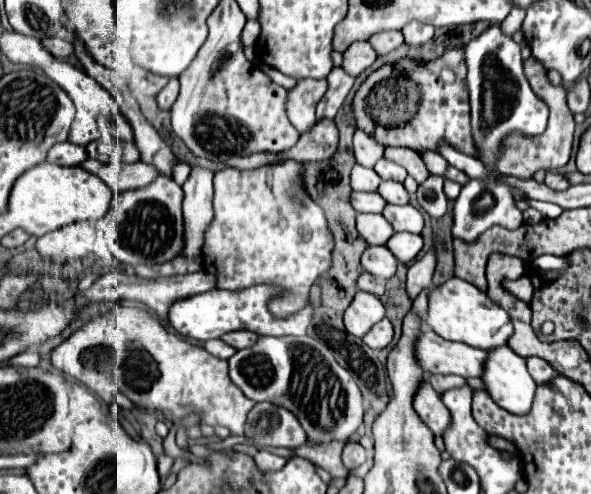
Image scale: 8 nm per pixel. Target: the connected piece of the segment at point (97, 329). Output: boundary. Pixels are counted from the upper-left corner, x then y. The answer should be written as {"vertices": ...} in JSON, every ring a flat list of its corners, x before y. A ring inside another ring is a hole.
{"vertices":[[114,305,108,313,90,319,86,325,76,329,66,341,62,341,50,353,50,363,62,373,84,381,84,371,100,371,108,375,116,387,136,405,146,409,158,409,166,413,172,421,192,413,202,411,202,423,206,425,224,425,232,435,244,435,244,425,250,409,256,401,248,399,230,379,228,379,228,363,210,355,206,349,192,347,186,341,180,341,176,335,168,333,162,323,140,307,122,307]]}

